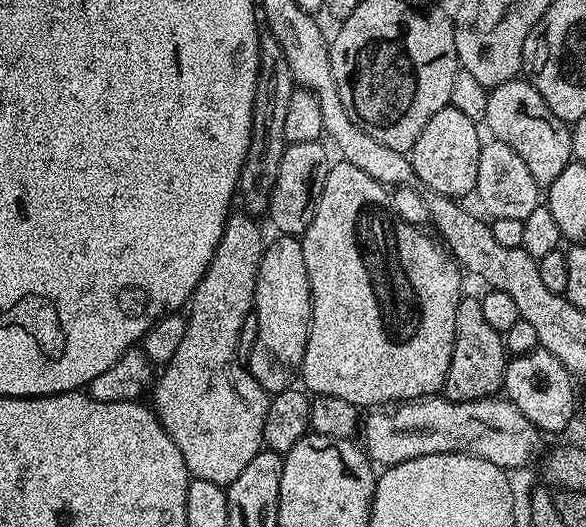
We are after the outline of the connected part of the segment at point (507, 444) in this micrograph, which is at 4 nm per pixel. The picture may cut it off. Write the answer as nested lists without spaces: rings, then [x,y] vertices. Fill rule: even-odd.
[[[445,395],[423,396],[421,400],[403,400],[397,404],[379,404],[369,409],[360,424],[360,444],[375,465],[388,469],[412,458],[428,454],[468,454],[484,458],[503,470],[522,468],[530,464],[542,452],[544,434],[516,406],[505,398],[487,398],[485,400],[447,400]]]

